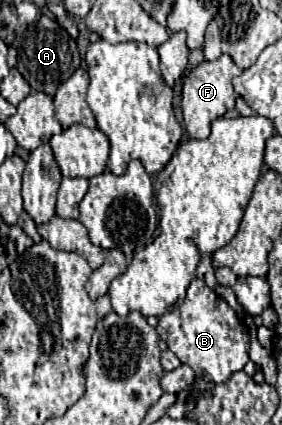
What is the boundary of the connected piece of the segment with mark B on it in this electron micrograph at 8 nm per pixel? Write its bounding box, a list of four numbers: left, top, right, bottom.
[156,278,248,384]

